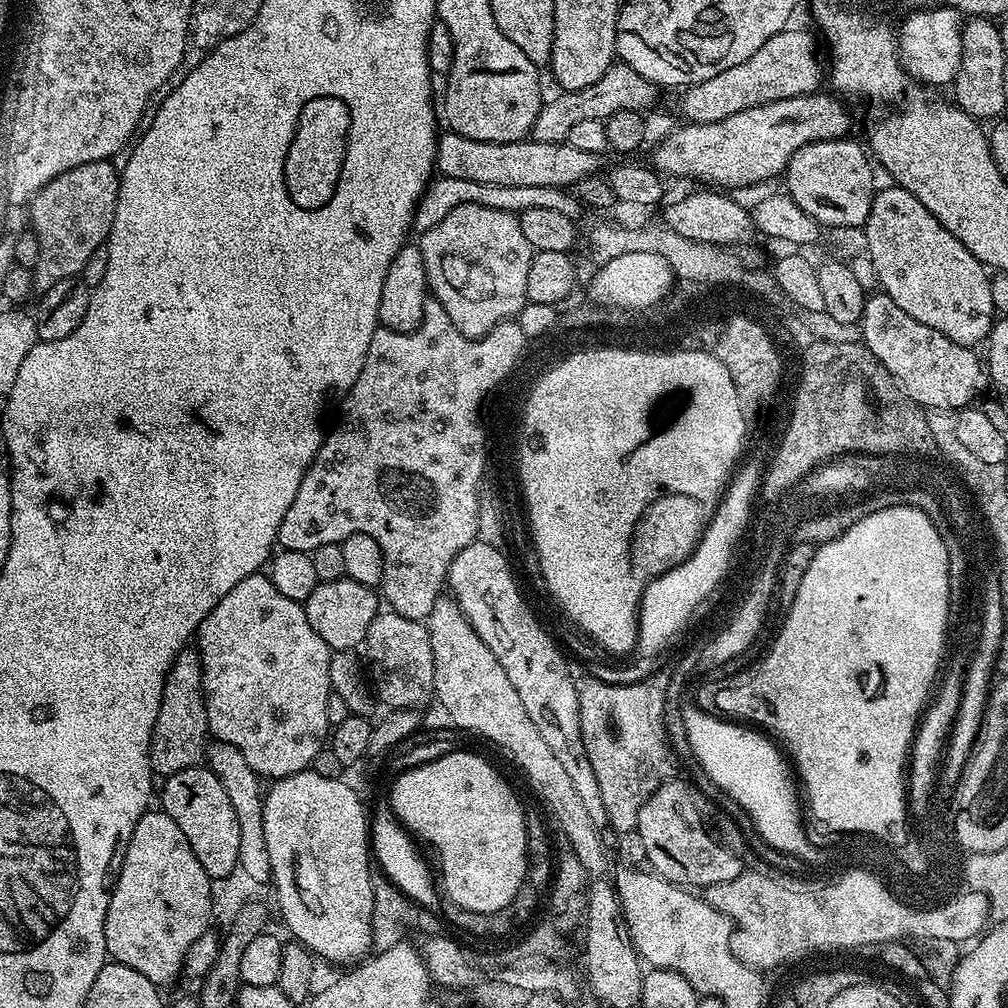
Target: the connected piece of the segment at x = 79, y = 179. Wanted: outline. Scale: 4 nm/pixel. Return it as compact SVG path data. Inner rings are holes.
M112 160L86 162L82 166L74 166L58 178L46 182L42 190L38 190L27 205L26 211L32 219L31 231L38 238L38 262L34 269L34 288L37 293L44 293L54 286L54 282L71 280L79 277L84 271L86 262L90 262L90 254L94 250L105 247L110 230L114 226L114 214L118 206L118 190L120 189L120 172Z

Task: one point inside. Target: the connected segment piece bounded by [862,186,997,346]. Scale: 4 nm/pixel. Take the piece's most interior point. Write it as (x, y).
(921, 266)

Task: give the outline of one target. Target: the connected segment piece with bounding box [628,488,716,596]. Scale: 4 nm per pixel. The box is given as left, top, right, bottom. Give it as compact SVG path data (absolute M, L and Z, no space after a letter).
M660 488L659 494L640 508L640 516L632 520L632 532L628 532L628 576L632 576L636 596L640 596L640 588L644 588L648 576L656 576L656 572L668 568L668 564L678 567L697 551L696 536L700 536L700 528L708 528L708 512L712 510L712 504L716 504L716 492L701 496Z

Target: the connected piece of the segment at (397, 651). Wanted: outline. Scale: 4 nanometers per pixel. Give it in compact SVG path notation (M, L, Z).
M391 610L381 611L370 622L370 630L362 645L366 657L366 668L374 685L375 695L385 704L385 709L423 709L427 700L433 699L434 650L430 646L428 629L421 621L402 618L402 614Z

